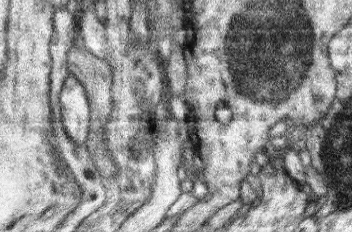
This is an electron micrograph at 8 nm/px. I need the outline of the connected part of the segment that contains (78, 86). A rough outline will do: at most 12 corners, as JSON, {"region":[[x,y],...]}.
{"region":[[70,77],[62,101],[70,135],[88,143],[94,110],[88,88]]}

